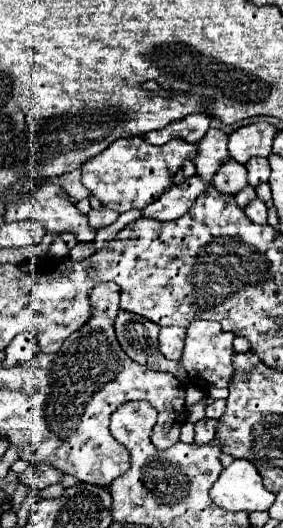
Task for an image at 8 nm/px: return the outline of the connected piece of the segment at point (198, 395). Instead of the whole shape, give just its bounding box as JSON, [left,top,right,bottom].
[186,386,206,406]

